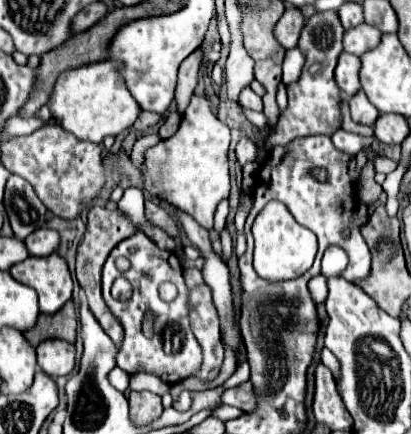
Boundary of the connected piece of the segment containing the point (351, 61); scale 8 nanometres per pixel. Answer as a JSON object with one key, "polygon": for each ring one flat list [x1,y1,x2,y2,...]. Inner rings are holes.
{"polygon":[[345,51,339,55,339,63,335,69,335,81,337,81,339,89,343,93,347,93,347,97,353,97,361,89,359,67,361,67,361,61,357,55,349,55]]}

